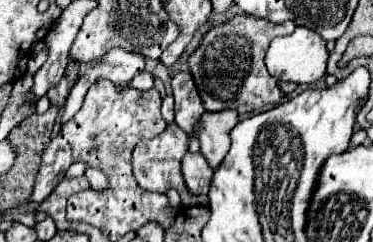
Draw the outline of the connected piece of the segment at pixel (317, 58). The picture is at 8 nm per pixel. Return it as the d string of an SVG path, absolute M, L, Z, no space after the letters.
M298 26L292 34L274 38L270 42L270 48L266 52L266 68L276 80L296 82L296 84L312 84L318 82L326 74L326 62L328 62L328 50L326 40L320 38L310 28Z

